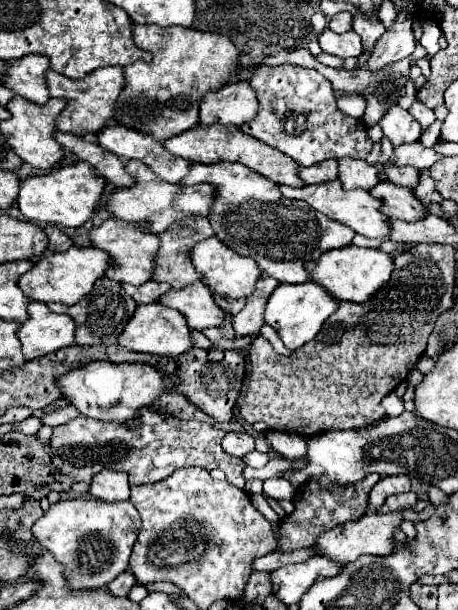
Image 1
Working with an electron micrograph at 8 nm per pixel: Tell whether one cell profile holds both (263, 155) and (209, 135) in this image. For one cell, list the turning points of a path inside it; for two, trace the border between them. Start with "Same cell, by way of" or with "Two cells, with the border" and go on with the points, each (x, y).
Same cell, by way of (211, 143)

